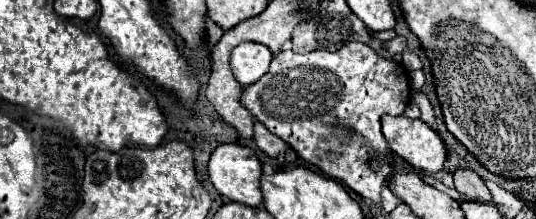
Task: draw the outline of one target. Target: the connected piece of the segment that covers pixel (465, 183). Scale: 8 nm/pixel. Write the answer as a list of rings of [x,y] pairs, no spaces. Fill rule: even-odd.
[[[456,168],[456,172],[452,176],[454,176],[454,188],[460,194],[464,194],[466,198],[470,198],[470,200],[474,200],[474,198],[490,200],[492,198],[492,192],[486,188],[484,180],[476,172]]]

